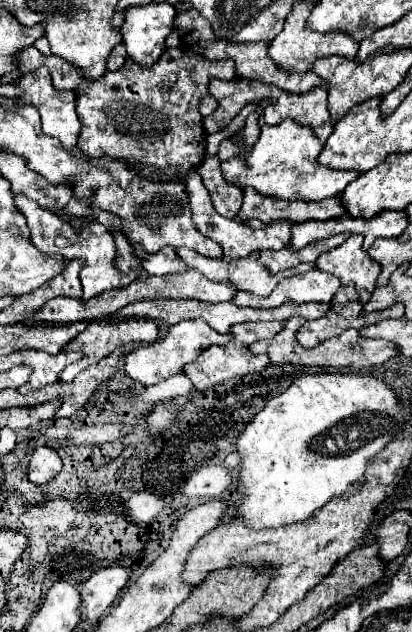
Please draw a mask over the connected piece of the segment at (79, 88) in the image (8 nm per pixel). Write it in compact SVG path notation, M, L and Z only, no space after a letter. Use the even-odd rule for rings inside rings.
M34 45L24 47L18 53L16 71L20 75L26 75L36 71L38 67L48 67L56 91L62 91L62 89L74 91L76 111L82 121L78 149L88 161L106 157L114 161L124 161L126 165L150 165L156 171L152 179L160 183L184 183L186 181L184 175L202 165L206 157L206 131L202 127L202 115L198 111L198 105L202 97L208 95L210 79L214 77L226 79L226 81L234 79L232 61L204 61L202 57L196 57L180 47L166 49L152 67L142 67L128 57L118 71L106 71L100 79L84 77L84 73L78 67L74 67L70 61L64 61L62 57L56 57L56 55L46 57Z

